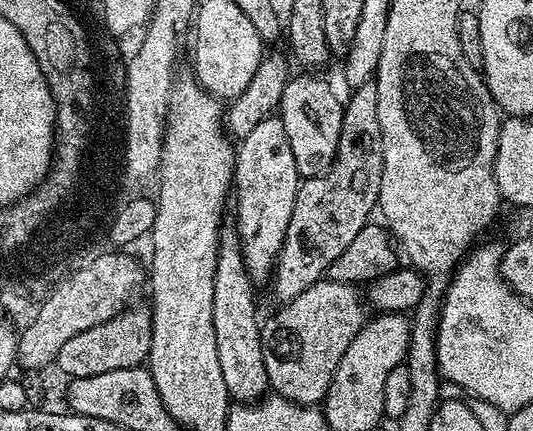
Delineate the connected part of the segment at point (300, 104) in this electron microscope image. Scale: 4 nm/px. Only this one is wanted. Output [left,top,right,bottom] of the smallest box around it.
[279,73,343,177]

